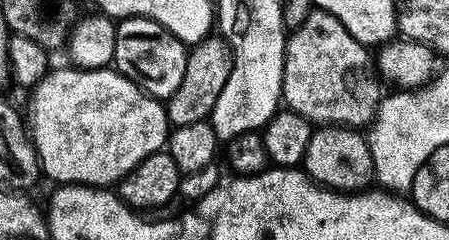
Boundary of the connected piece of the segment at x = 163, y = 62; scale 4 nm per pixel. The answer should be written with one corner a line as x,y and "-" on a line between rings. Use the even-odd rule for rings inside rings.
121,19
116,23
114,67
121,75
134,81
148,95
167,101
186,77
189,48
174,33
162,29
158,21

